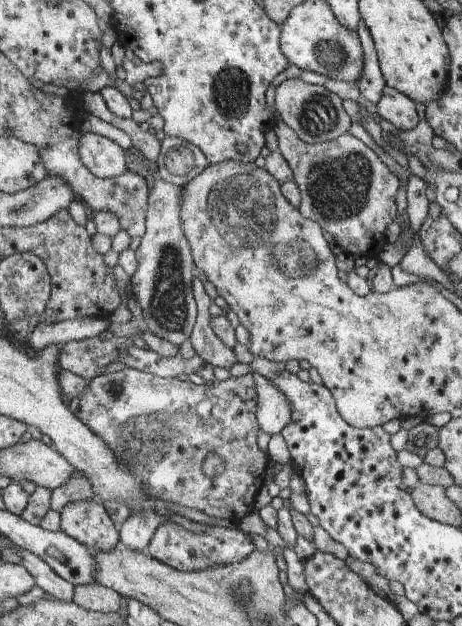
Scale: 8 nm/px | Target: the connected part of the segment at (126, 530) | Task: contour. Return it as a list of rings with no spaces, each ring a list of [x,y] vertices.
[[[157,511],[131,515],[120,528],[121,545],[131,550],[143,551],[164,521],[163,514]]]

